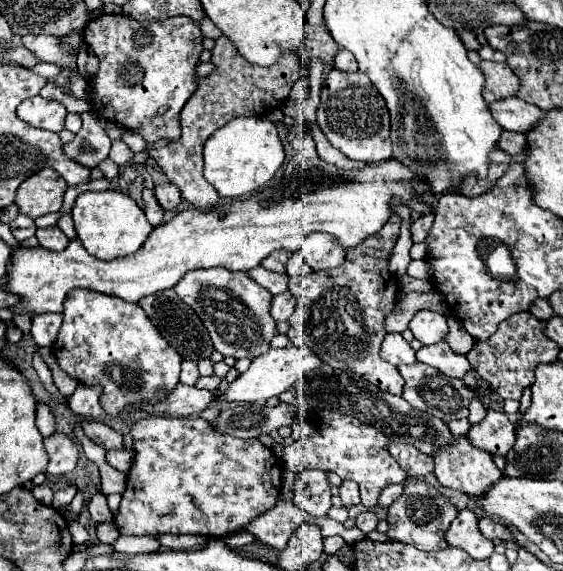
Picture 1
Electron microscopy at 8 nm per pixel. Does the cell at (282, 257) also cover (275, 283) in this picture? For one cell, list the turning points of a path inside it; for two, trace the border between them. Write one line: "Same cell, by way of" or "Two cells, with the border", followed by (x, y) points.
Two cells, with the border (261, 265), (263, 266), (263, 268), (266, 268), (271, 272), (276, 272), (279, 274), (286, 273)

